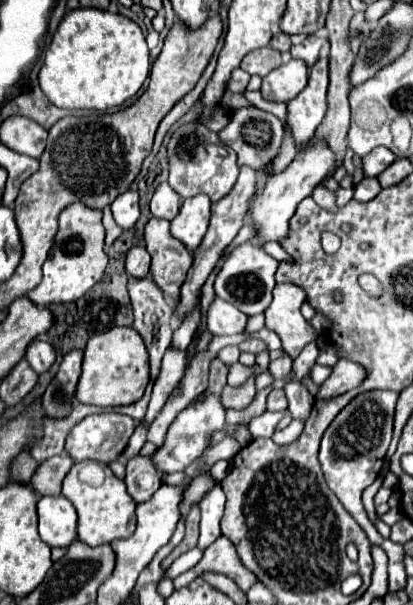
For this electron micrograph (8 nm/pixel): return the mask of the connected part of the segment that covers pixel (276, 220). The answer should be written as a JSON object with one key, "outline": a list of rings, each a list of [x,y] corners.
{"outline":[[[314,138],[310,144],[306,144],[306,148],[300,148],[296,158],[278,174],[274,174],[268,182],[266,188],[262,192],[262,196],[254,198],[254,204],[250,208],[250,216],[252,222],[258,228],[258,242],[264,244],[268,240],[276,240],[280,242],[280,238],[286,236],[288,232],[288,220],[292,218],[292,214],[296,212],[296,206],[302,198],[310,196],[314,186],[322,182],[322,178],[326,178],[336,166],[336,154],[334,150],[326,144],[326,138]]]}

